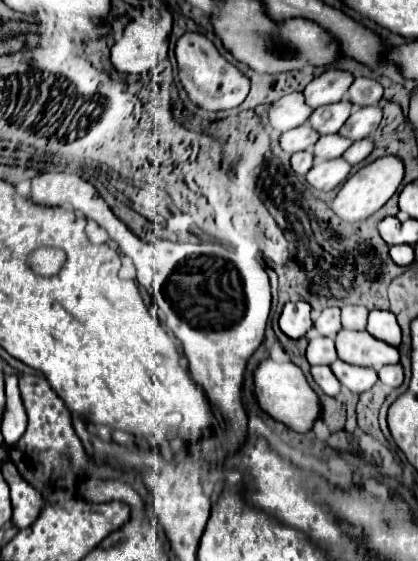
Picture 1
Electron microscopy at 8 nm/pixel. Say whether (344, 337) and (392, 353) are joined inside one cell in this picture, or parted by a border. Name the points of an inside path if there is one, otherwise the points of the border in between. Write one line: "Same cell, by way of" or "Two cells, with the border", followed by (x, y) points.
Same cell, by way of (368, 344)

